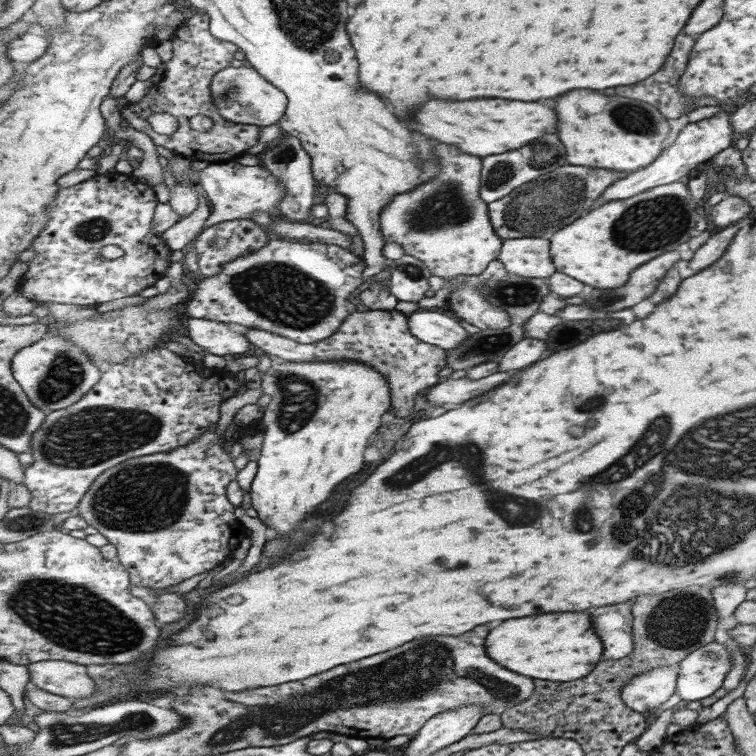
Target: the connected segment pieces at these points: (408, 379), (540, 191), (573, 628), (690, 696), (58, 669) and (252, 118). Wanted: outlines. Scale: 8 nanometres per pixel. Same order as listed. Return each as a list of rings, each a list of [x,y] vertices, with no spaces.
[[[367,310],[363,312],[355,311],[342,324],[342,328],[334,334],[333,337],[326,338],[325,341],[315,342],[308,345],[297,342],[295,339],[284,337],[271,331],[259,330],[255,328],[244,328],[247,337],[251,339],[253,346],[260,348],[272,359],[284,359],[289,362],[341,362],[341,360],[357,361],[373,366],[375,370],[379,370],[381,374],[385,374],[390,380],[391,390],[393,394],[393,407],[396,418],[404,418],[416,416],[413,411],[415,408],[415,400],[419,396],[424,395],[427,390],[441,383],[444,378],[439,377],[439,372],[443,368],[447,368],[447,352],[443,347],[432,345],[428,342],[419,340],[410,329],[410,318],[397,310]]]
[[[573,164],[555,167],[555,172],[550,169],[534,181],[515,188],[505,198],[490,203],[491,222],[503,240],[543,236],[551,240],[559,229],[587,216],[603,193],[611,188],[621,175],[623,173],[615,170],[595,170],[595,167]]]
[[[563,612],[563,614],[537,614],[535,618],[507,620],[501,628],[495,628],[491,632],[487,650],[491,650],[491,658],[495,658],[499,664],[529,678],[569,682],[591,674],[599,664],[599,660],[603,658],[605,646],[593,628],[591,614]]]
[[[713,640],[691,652],[680,665],[676,693],[681,699],[693,702],[707,698],[721,687],[721,682],[732,668],[733,662],[729,650]]]
[[[44,660],[28,665],[31,680],[43,690],[69,699],[91,698],[97,692],[87,666],[77,662]]]
[[[229,67],[215,74],[211,82],[211,94],[221,115],[229,121],[260,127],[279,125],[286,116],[288,96],[278,86],[269,82],[255,67]]]

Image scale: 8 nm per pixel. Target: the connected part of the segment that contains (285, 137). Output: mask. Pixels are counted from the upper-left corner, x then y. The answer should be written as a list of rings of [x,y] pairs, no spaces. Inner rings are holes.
[[[282,132],[279,143],[269,146],[260,154],[261,163],[267,167],[271,173],[275,173],[279,177],[279,181],[285,183],[287,187],[287,196],[283,198],[281,206],[281,214],[289,220],[299,221],[307,220],[313,206],[315,206],[315,192],[317,188],[315,174],[313,174],[313,162],[309,152],[303,148],[303,144],[299,138],[291,136],[289,133]]]

